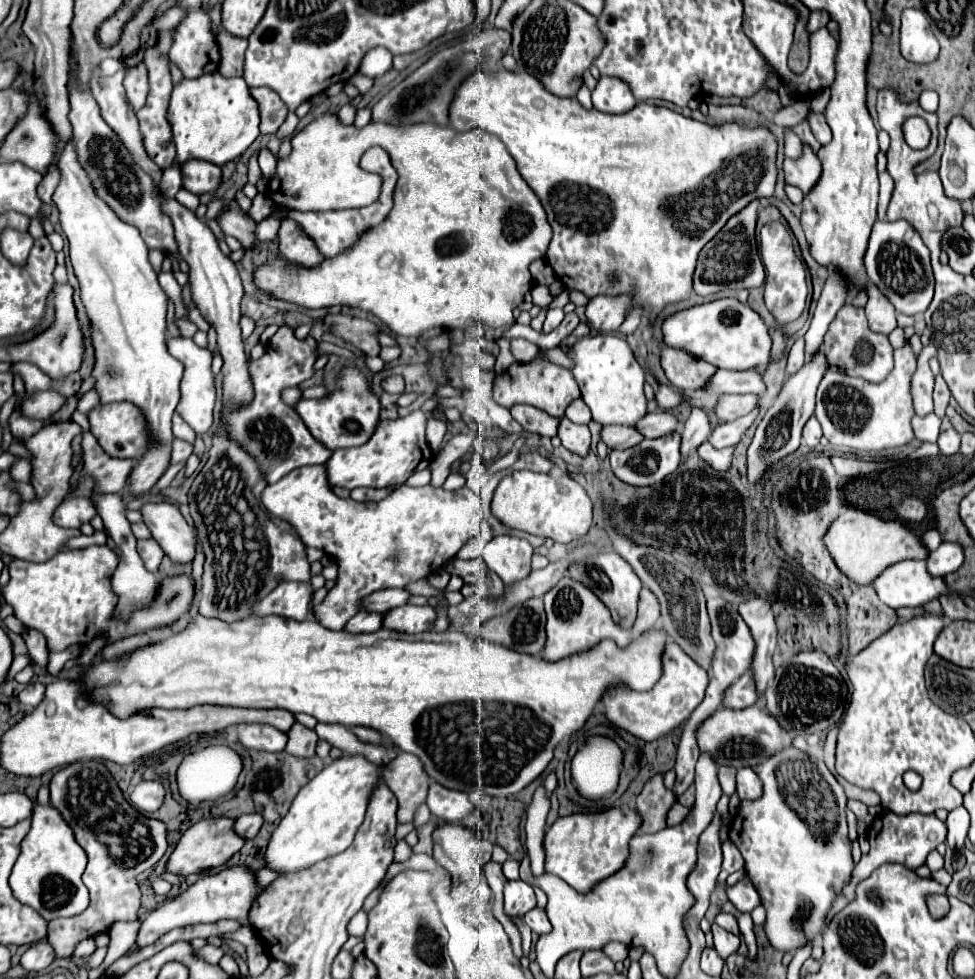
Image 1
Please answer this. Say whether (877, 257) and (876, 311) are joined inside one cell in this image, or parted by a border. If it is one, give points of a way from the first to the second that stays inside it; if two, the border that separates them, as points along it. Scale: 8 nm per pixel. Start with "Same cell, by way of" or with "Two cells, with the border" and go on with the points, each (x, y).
Two cells, with the border (869, 282), (875, 284), (889, 299), (889, 302), (896, 308), (897, 314)

